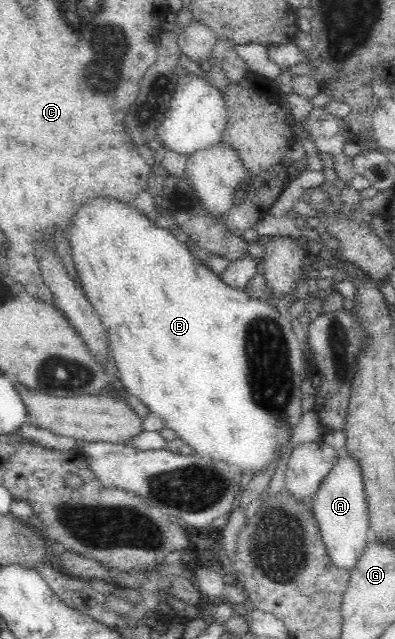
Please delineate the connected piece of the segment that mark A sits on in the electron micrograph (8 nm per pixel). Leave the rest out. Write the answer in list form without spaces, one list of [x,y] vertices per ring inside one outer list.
[[[345,449],[340,450],[332,469],[322,481],[313,495],[313,514],[319,524],[321,538],[332,564],[351,571],[363,554],[367,544],[366,532],[369,528],[368,506],[360,462],[348,456]]]

